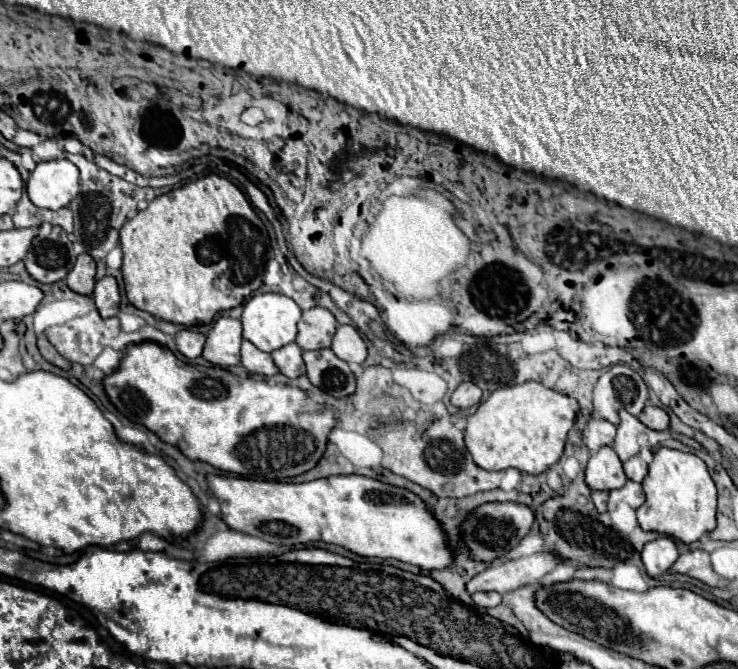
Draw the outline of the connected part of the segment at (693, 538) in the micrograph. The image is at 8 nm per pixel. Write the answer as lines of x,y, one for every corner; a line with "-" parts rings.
659,448
649,464
649,476
643,480
643,492
647,500
641,508
637,508
637,520
643,530
653,530
683,544
693,544
717,526
717,490
705,462
695,454

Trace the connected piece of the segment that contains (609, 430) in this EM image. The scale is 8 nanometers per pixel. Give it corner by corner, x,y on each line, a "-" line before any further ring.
591,418
583,430
583,442
589,452
597,452
601,446
611,446
615,440
615,426
601,418

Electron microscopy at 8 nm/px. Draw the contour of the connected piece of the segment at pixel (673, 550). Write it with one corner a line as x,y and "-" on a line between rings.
667,536
657,538
653,542
647,542
641,550
641,562
643,562
645,572
649,576
665,574
671,568
671,564
677,560
677,556
679,556
677,546

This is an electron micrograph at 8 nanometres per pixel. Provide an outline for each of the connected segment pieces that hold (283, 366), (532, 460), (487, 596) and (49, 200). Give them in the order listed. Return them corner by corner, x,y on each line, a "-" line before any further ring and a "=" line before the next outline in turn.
295,342
275,350
271,356
273,356
279,372
285,374
287,378
299,378
301,374
305,374
305,364
303,364
303,358
301,358
301,348
=
541,382
505,386
493,392
479,404
477,412
469,416
465,446
473,456
473,462
483,470
517,468
525,474
541,474
563,456
567,432
573,428
577,412
577,400
559,394
=
475,592
471,598
481,608
495,608
501,602
501,596
497,592
=
39,162
27,182
27,194
35,206
59,210
79,194
79,170
73,162

